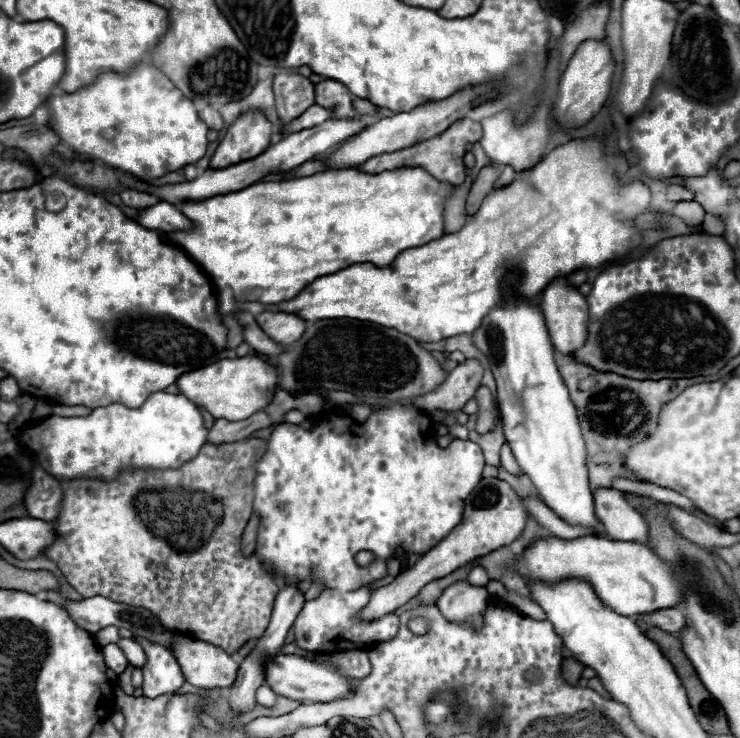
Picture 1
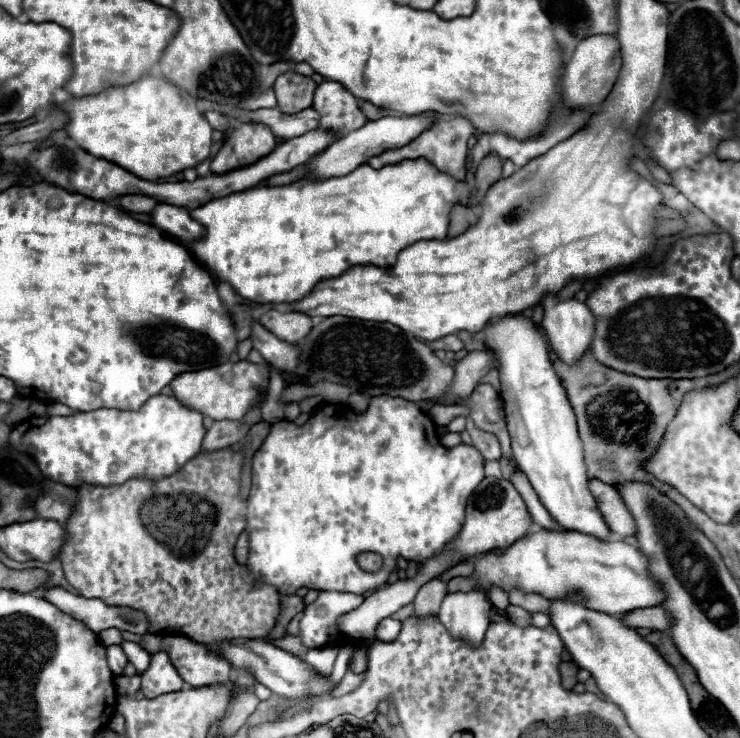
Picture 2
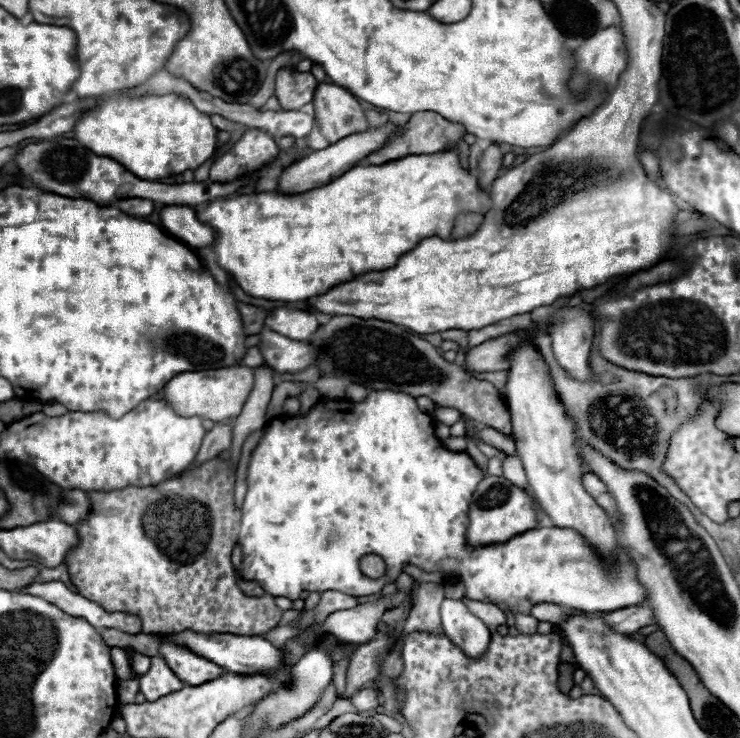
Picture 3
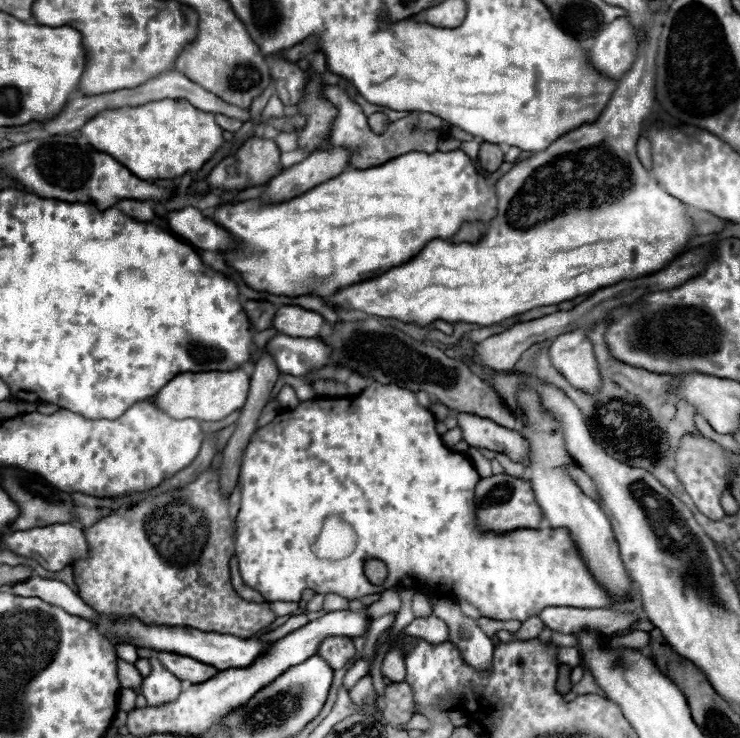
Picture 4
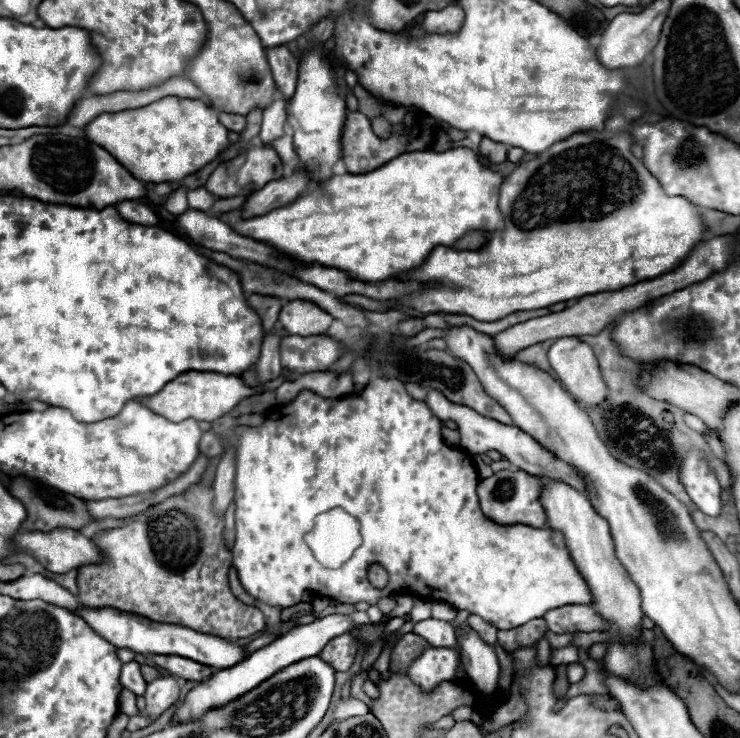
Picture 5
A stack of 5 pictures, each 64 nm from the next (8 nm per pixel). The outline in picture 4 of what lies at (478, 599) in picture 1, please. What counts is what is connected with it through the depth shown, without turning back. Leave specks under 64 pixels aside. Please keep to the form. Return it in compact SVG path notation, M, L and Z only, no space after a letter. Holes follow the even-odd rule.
M442 598L434 608L434 616L450 628L450 642L458 646L464 662L474 670L490 670L494 658L494 642L476 626L472 618L462 616L458 602Z

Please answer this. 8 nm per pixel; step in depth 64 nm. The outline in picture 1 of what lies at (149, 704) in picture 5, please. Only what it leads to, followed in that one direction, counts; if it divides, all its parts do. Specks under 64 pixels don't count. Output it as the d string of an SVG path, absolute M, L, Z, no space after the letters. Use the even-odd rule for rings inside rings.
M125 628L119 629L119 635L121 638L136 640L142 644L142 648L146 652L148 660L146 660L146 666L142 668L144 696L156 698L160 694L174 694L176 690L180 690L180 686L184 684L184 676L182 676L182 670L170 650L153 644L145 638L134 636Z

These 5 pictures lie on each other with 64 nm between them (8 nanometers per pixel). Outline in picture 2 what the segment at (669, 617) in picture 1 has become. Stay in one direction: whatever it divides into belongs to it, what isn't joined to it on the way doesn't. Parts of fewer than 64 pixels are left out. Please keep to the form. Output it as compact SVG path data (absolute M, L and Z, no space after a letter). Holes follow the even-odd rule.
M640 608L640 610L632 610L632 612L626 612L626 614L620 614L618 616L628 628L654 628L654 630L666 630L670 628L668 624L668 618L666 618L666 612L662 608Z

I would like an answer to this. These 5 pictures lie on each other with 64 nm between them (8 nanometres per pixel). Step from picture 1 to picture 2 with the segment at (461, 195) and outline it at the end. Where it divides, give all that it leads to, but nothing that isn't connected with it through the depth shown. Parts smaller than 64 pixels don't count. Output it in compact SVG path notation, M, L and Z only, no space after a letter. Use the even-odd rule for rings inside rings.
M456 206L450 214L450 228L448 228L448 236L458 236L462 232L466 232L474 222L478 222L478 212L474 212L472 208L464 208L464 206Z

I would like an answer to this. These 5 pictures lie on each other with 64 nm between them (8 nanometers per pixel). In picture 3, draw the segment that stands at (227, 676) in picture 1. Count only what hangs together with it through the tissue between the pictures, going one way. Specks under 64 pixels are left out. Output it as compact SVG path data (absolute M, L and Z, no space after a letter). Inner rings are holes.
M162 644L158 648L158 656L162 656L170 670L174 670L174 674L178 674L178 678L182 678L182 682L188 682L190 686L204 684L226 672L214 662L208 662L206 658L200 658L190 650L178 648L174 644Z

